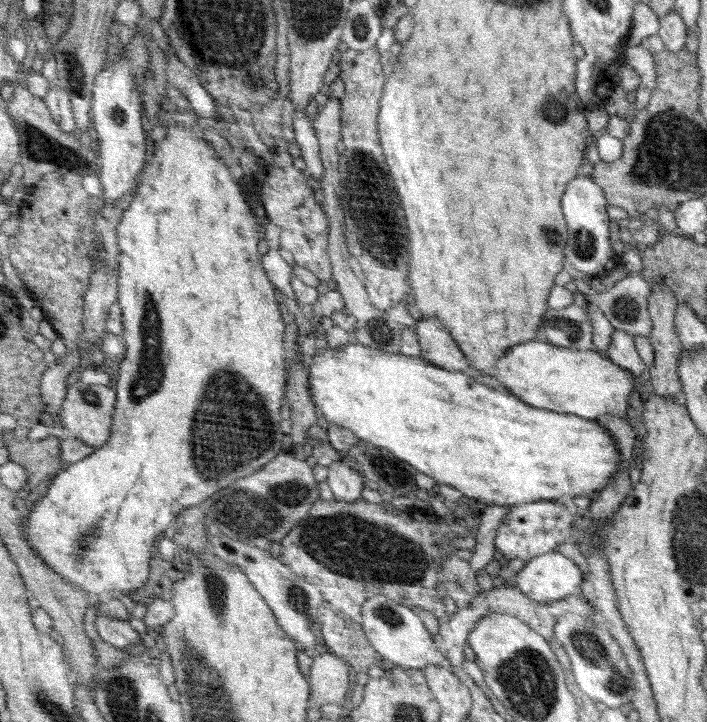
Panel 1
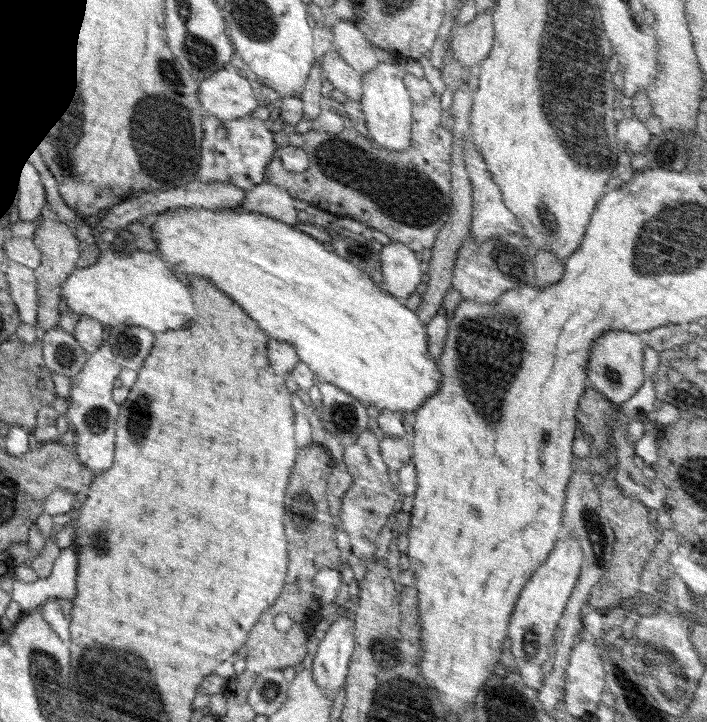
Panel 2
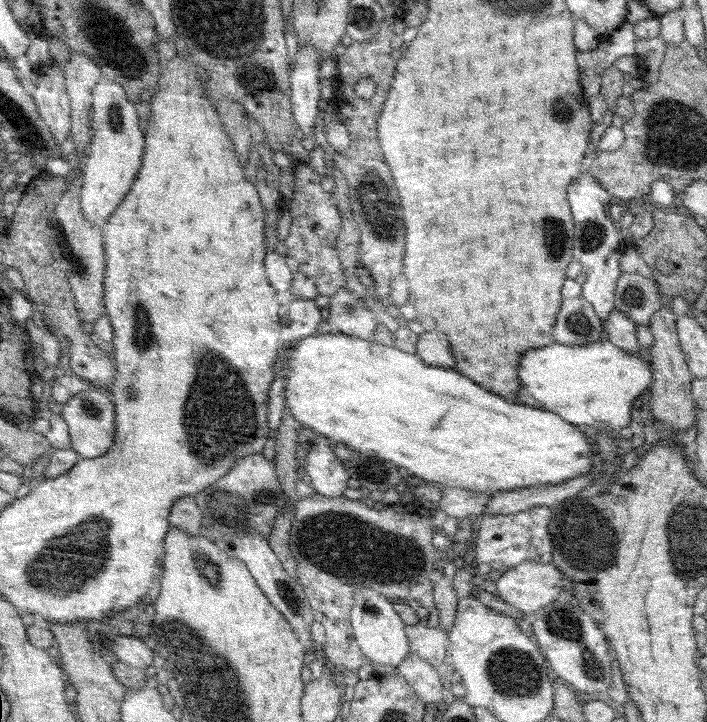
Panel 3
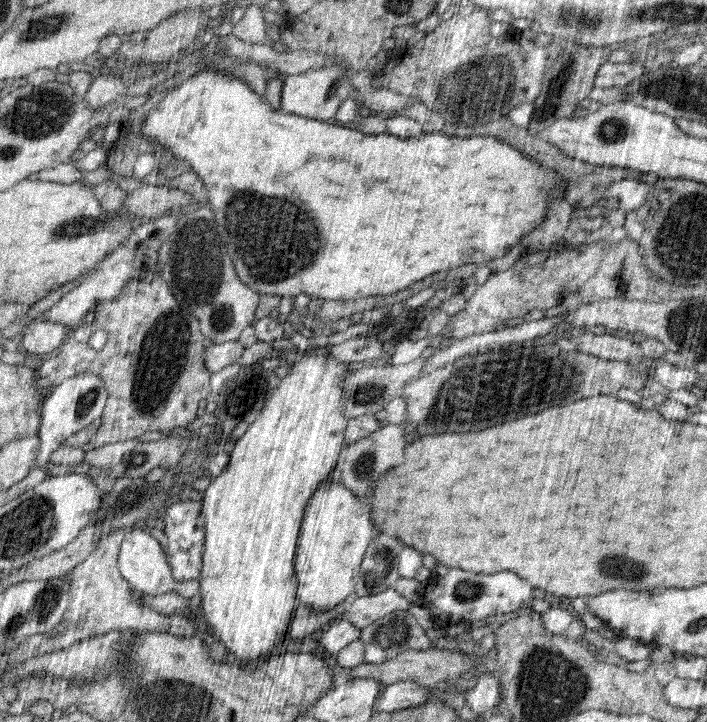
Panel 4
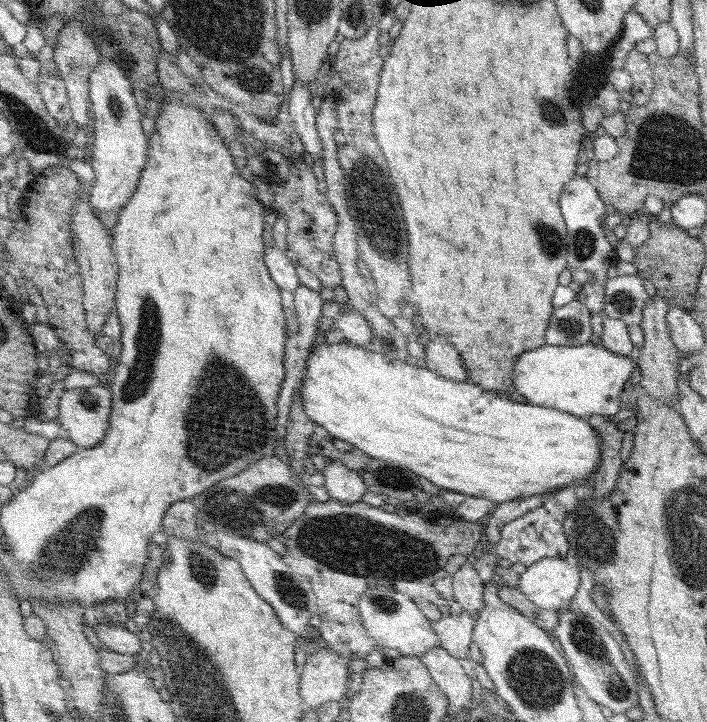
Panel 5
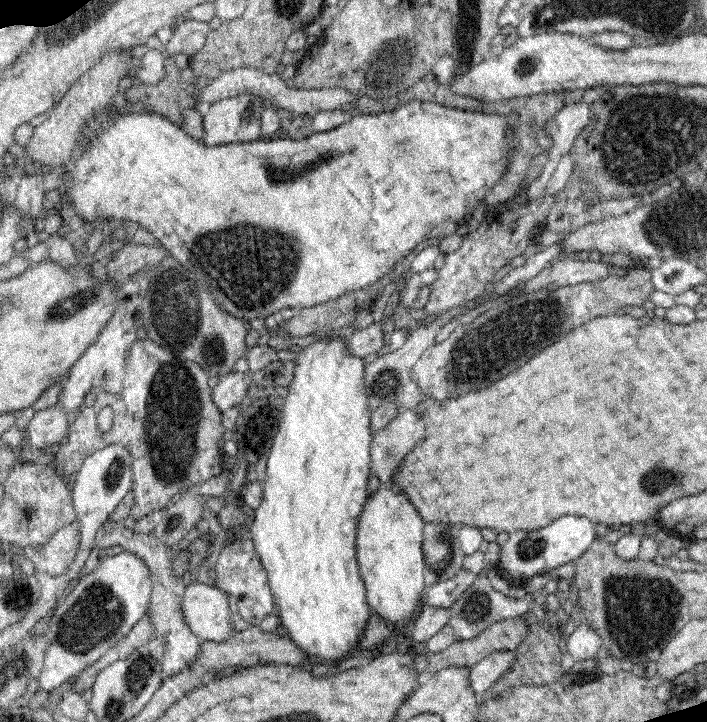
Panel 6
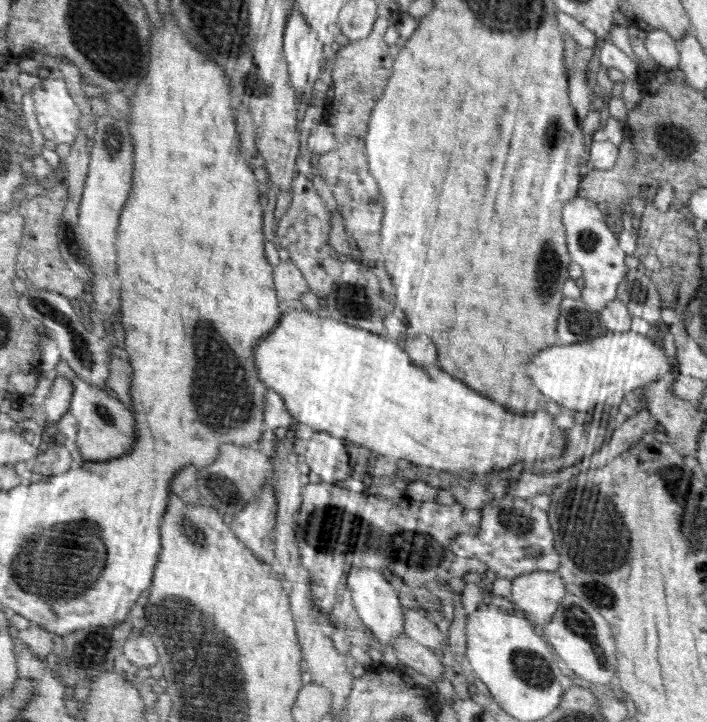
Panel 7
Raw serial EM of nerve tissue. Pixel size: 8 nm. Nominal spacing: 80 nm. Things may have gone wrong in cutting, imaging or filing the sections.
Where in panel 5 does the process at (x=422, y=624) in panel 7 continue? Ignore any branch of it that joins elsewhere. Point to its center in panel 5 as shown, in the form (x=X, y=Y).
(x=455, y=632)

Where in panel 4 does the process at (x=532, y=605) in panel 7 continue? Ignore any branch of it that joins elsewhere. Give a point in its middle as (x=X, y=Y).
(x=142, y=563)

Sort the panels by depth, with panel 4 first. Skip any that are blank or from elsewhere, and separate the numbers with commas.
4, 6, 1, 5, 3, 2, 7

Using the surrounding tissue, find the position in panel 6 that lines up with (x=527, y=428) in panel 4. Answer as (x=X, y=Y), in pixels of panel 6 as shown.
(x=539, y=373)

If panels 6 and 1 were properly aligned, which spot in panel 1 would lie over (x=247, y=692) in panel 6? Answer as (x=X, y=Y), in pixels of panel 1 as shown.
(x=641, y=556)

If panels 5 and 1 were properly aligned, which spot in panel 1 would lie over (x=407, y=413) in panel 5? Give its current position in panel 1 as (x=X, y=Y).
(x=397, y=400)

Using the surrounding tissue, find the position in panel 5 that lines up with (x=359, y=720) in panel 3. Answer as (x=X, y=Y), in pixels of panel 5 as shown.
(x=365, y=703)

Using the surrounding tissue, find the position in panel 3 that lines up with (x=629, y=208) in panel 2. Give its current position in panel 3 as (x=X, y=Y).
(x=122, y=582)

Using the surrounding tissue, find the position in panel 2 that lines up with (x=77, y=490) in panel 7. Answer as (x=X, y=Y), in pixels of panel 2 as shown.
(x=653, y=302)

